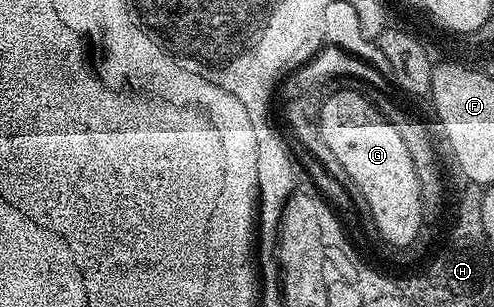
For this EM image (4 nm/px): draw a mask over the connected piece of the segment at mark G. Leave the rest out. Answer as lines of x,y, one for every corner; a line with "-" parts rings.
352,88
337,89
322,103
319,124
335,159
343,163
344,170
351,175
359,191
363,191
367,215
373,220
378,235
389,245
409,246
413,233
417,233
417,177
413,177
411,155
407,152
407,143
403,143
403,135
395,131
392,123
363,94
354,93

